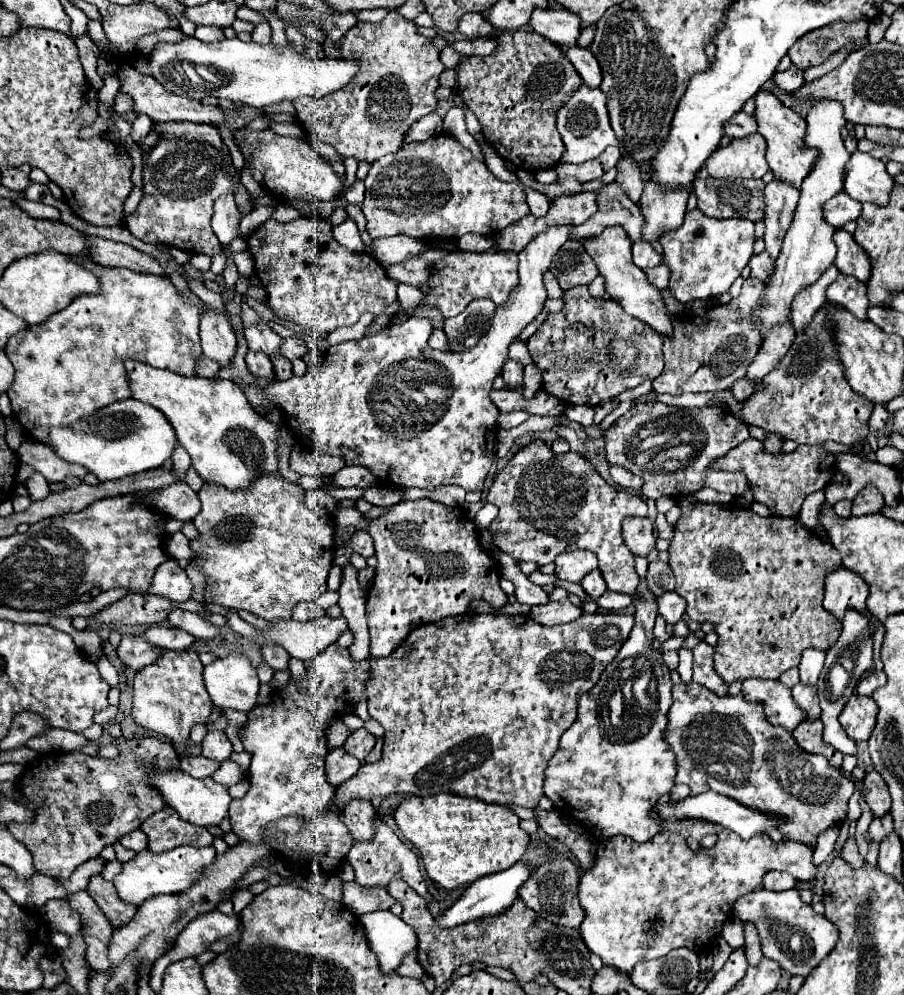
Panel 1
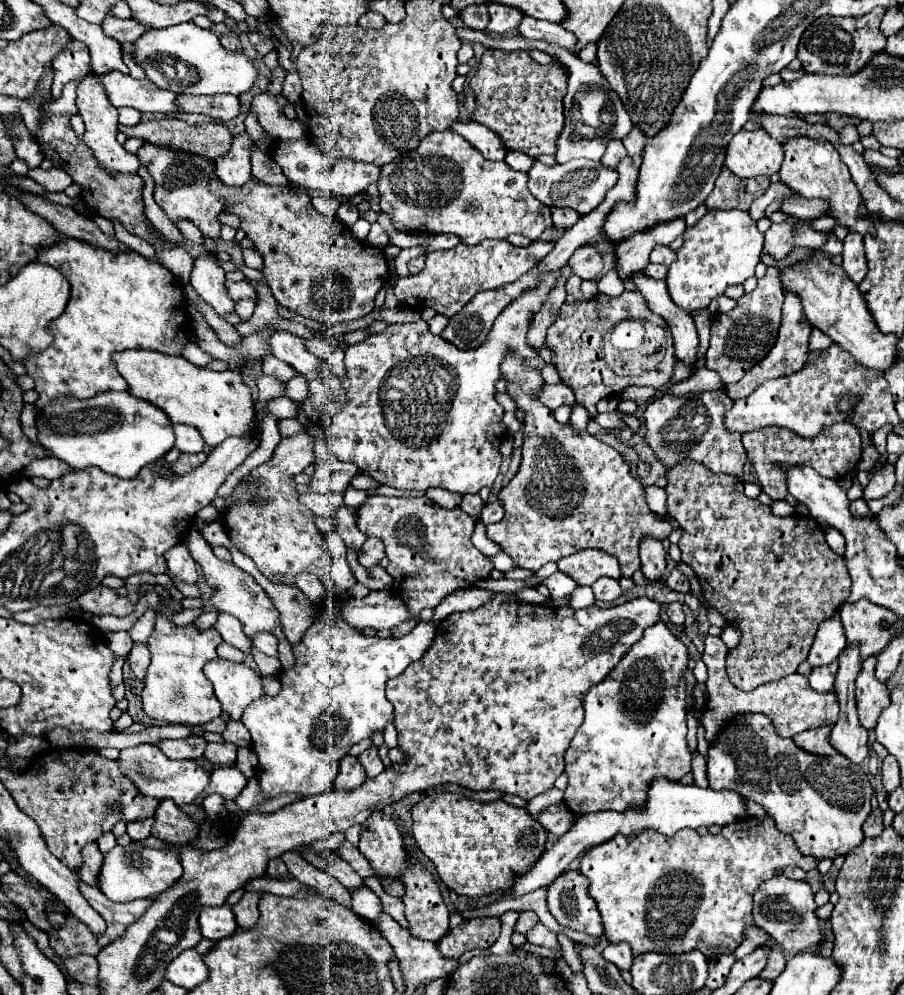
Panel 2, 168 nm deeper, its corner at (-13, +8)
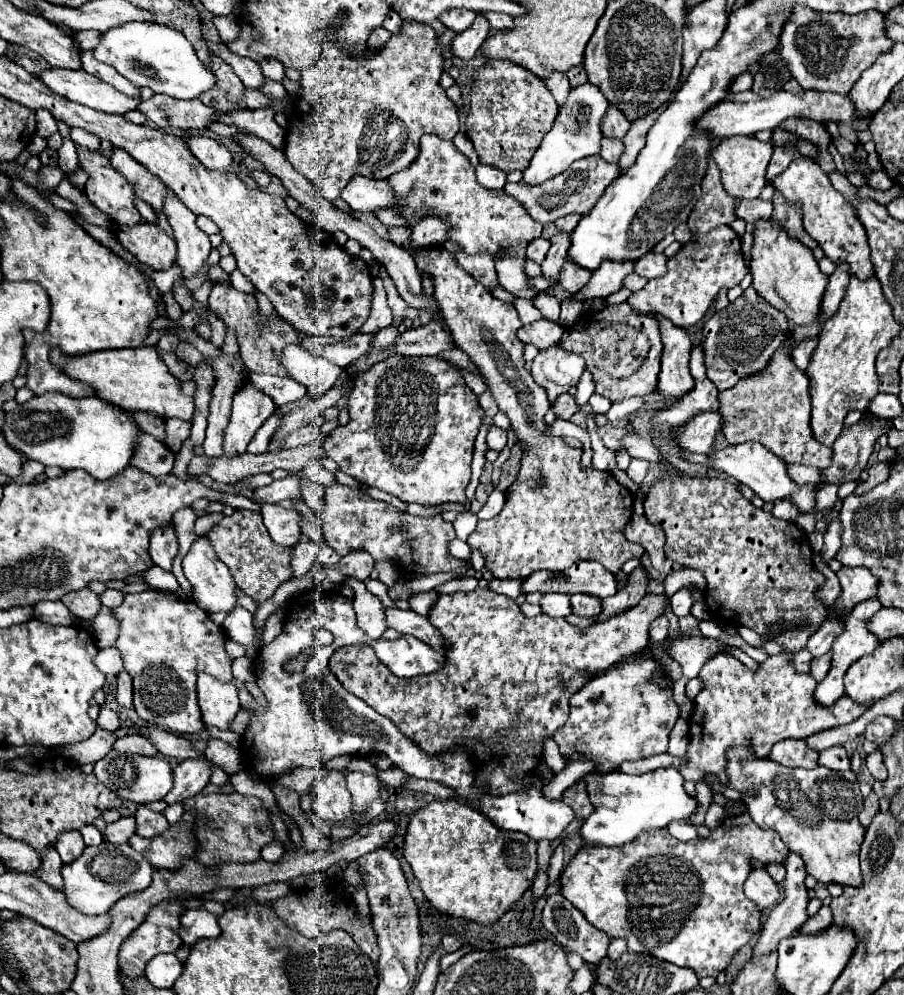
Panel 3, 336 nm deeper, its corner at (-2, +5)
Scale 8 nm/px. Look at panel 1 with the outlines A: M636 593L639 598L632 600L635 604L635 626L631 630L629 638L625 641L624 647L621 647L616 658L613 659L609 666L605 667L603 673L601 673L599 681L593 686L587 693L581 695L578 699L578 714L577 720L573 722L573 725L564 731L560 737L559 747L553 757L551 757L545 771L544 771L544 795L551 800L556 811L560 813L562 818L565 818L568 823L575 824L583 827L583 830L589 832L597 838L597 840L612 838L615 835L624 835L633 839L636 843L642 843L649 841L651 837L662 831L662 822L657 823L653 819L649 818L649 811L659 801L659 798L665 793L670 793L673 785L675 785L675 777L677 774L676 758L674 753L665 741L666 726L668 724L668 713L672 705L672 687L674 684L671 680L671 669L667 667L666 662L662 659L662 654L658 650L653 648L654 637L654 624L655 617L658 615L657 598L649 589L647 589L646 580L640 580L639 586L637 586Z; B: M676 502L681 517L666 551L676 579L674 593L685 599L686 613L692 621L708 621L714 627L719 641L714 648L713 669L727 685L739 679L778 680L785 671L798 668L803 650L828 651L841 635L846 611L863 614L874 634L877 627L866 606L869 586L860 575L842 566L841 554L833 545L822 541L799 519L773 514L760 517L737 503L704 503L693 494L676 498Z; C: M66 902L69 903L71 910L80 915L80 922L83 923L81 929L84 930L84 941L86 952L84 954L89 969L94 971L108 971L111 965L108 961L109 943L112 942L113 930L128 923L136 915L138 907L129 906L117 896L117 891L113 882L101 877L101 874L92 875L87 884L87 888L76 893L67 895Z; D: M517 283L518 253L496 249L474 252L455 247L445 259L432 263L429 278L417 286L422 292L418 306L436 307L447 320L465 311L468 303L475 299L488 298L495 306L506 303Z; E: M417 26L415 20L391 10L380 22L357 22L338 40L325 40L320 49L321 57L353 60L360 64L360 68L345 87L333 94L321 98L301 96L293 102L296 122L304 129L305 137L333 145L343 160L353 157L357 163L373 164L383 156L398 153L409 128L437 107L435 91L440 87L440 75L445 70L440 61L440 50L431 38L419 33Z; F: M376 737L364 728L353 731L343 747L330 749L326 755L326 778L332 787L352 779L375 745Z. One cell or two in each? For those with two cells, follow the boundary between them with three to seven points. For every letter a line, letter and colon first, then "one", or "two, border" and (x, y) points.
A: one
B: two, border (841, 566), (830, 571), (825, 576), (821, 603), (830, 614), (841, 622)
C: two, border (83, 890), (108, 918), (113, 928)
D: one
E: one
F: two, border (344, 746), (343, 748), (346, 751), (362, 763)

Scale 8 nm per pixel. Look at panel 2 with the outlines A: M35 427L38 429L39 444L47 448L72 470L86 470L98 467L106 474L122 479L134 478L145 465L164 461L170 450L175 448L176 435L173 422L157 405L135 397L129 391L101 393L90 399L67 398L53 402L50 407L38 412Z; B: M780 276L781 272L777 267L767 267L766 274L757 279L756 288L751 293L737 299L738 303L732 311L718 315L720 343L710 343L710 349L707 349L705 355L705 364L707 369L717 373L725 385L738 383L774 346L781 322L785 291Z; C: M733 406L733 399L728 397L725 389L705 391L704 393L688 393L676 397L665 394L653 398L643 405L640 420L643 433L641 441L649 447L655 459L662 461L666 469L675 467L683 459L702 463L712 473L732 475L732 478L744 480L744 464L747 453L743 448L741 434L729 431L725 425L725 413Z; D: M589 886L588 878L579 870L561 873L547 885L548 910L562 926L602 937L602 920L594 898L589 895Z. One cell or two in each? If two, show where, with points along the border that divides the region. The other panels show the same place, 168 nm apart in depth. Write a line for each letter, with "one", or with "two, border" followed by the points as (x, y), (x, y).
A: one
B: one
C: one
D: one

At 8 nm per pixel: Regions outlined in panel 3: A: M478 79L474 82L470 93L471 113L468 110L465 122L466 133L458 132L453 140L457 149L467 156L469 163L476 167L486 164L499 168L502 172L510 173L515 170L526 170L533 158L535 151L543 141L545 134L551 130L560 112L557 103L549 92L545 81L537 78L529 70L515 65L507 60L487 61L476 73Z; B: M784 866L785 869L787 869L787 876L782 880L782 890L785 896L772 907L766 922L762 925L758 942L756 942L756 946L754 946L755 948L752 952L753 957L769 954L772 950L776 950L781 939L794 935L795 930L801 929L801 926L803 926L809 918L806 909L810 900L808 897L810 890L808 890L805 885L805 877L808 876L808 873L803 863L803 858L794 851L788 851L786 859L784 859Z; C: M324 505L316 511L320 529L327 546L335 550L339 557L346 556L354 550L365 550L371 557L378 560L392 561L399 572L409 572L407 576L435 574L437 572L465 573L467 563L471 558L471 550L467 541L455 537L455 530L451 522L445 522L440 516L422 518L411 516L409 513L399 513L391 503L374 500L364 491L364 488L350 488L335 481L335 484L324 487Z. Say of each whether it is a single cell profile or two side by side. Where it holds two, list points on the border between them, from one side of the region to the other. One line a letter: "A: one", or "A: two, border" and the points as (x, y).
A: two, border (466, 133), (465, 135), (474, 148), (479, 162)
B: one
C: two, border (454, 537), (448, 542), (446, 547), (447, 554), (466, 563)

